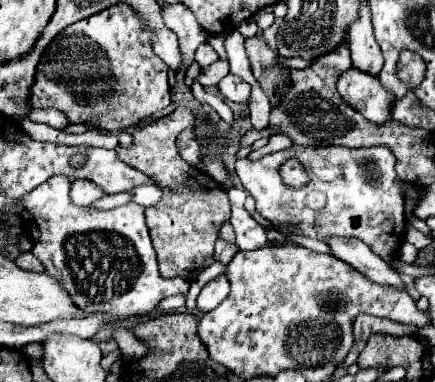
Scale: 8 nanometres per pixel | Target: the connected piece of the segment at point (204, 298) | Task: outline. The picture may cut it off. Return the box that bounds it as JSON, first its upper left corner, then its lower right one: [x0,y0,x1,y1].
[197,274,229,312]

